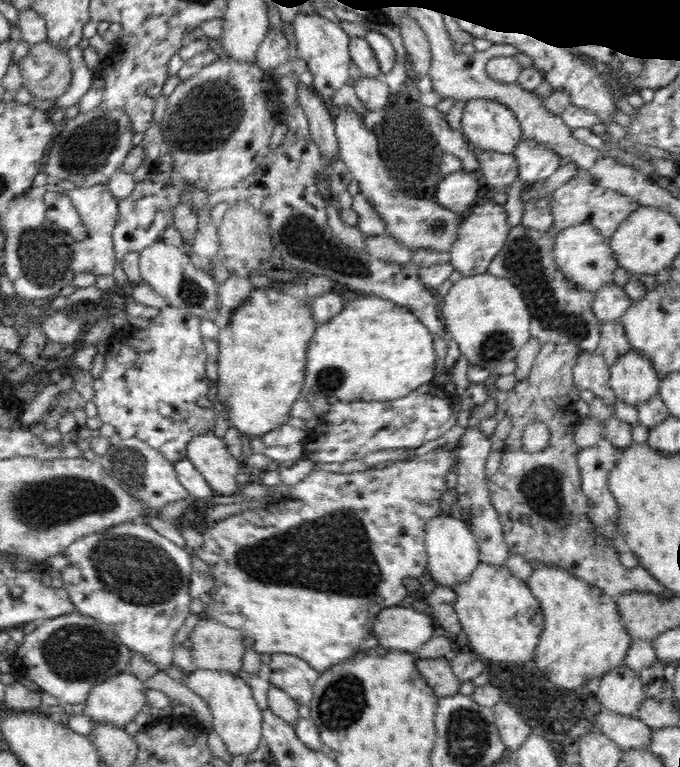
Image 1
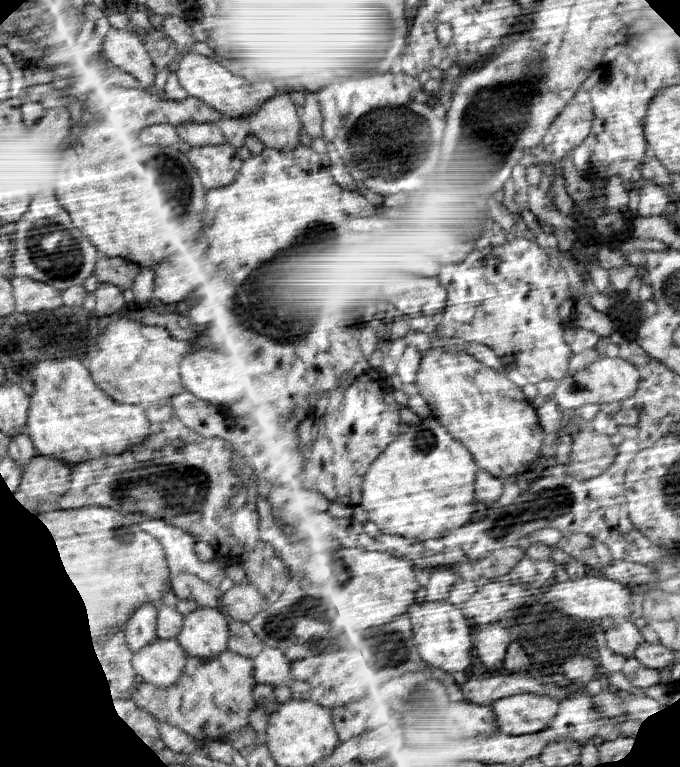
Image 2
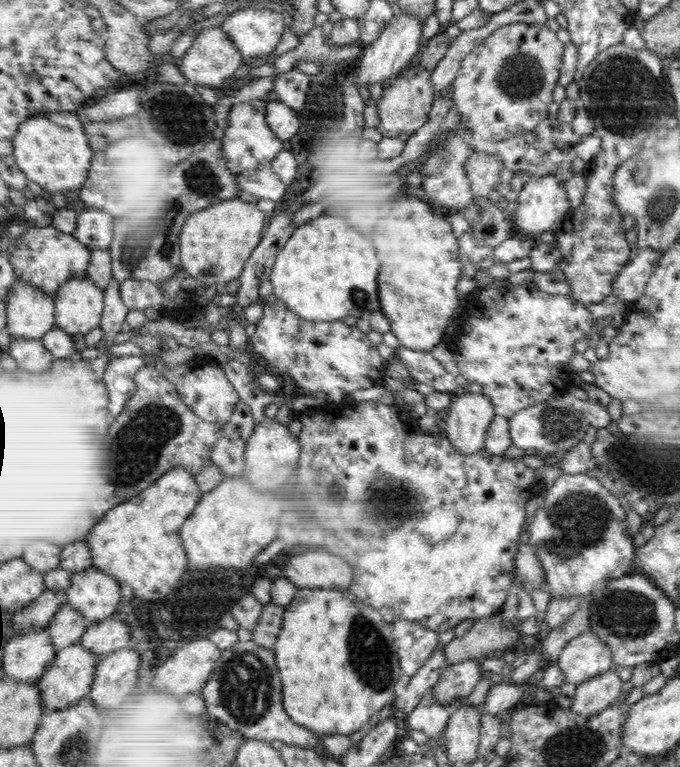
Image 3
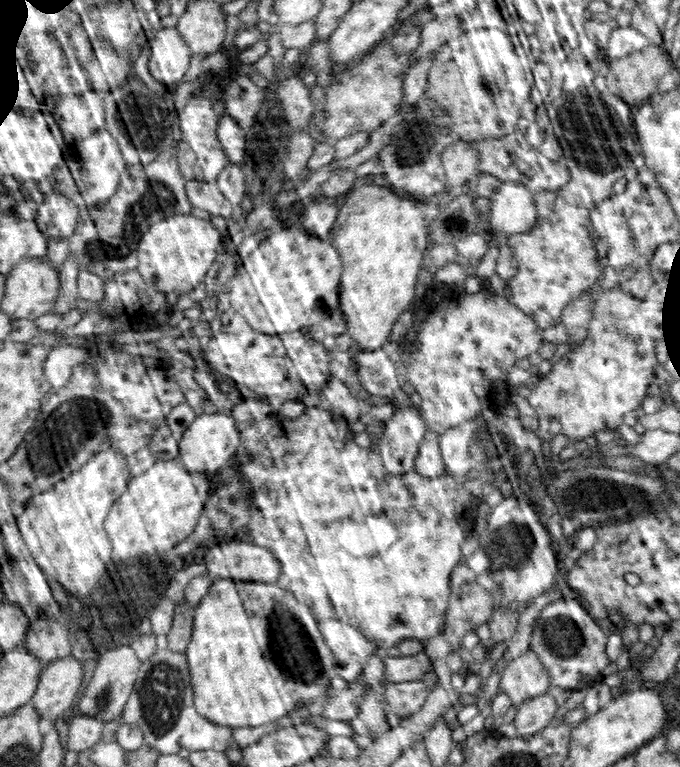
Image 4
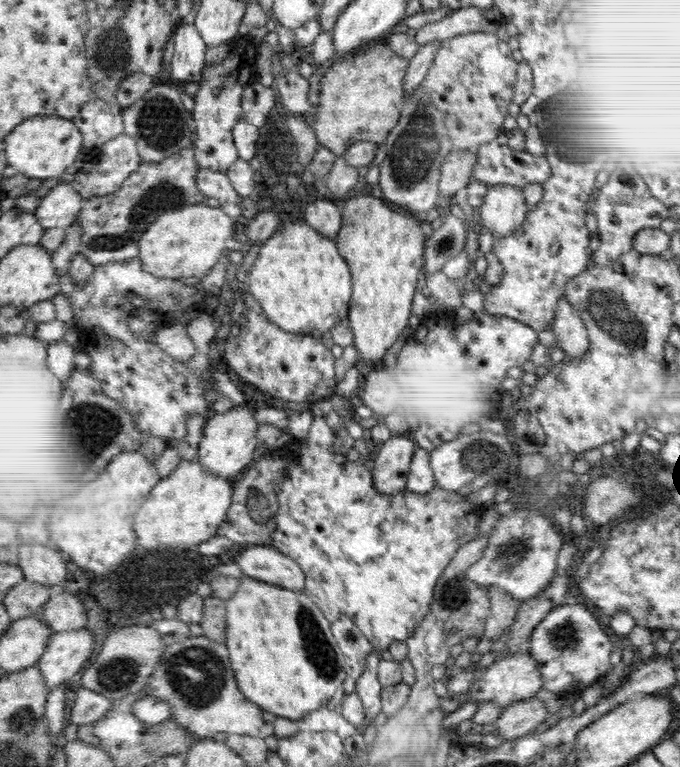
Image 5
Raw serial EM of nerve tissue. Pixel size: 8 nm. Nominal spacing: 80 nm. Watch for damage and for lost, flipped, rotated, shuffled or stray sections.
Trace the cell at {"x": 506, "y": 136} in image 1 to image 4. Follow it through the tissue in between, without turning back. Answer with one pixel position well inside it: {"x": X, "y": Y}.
{"x": 204, "y": 27}

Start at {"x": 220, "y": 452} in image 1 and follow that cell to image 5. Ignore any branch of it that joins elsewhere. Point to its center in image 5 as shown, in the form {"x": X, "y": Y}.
{"x": 391, "y": 472}

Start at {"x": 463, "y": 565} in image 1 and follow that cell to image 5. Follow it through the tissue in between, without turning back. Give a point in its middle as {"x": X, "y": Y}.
{"x": 230, "y": 442}

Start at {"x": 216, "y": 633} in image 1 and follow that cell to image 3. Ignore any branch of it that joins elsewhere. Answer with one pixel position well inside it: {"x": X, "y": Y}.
{"x": 487, "y": 637}

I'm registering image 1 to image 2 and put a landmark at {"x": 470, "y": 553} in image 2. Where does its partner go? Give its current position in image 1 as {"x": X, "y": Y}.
{"x": 396, "y": 274}

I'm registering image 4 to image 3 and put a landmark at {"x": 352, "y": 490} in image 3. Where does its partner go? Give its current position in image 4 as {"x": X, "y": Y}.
{"x": 279, "y": 488}

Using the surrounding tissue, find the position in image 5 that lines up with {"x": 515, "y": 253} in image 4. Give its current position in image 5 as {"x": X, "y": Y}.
{"x": 504, "y": 259}

